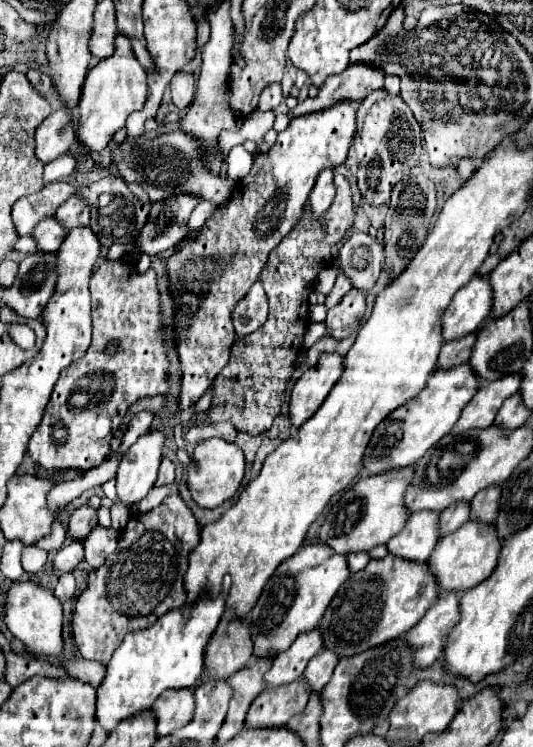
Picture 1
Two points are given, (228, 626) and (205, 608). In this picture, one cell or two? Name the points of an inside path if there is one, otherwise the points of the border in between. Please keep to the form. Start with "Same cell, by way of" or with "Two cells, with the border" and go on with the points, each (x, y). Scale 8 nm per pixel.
Two cells, with the border (204, 658), (204, 647), (207, 647), (208, 641), (211, 639), (213, 632), (215, 632), (215, 628), (219, 625), (219, 620), (221, 620), (226, 609)

